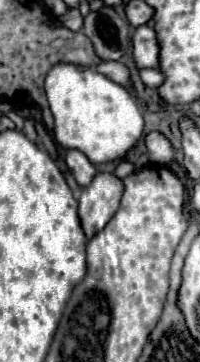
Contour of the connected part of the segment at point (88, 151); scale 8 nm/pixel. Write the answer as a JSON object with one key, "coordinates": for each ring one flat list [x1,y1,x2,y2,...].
{"coordinates":[[54,65,46,75,46,97,54,117,54,137,66,149,82,151,94,165,124,159,142,137,144,119,136,99,106,75,80,65]]}

